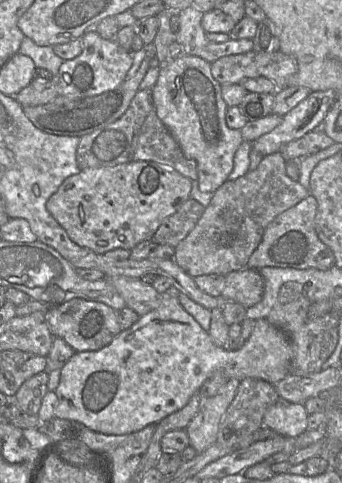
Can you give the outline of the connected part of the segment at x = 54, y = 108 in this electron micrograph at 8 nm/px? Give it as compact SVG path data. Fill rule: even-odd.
M153 43L145 46L147 46L147 55L137 73L131 78L126 78L116 89L90 97L66 97L58 95L50 103L40 106L23 107L25 115L39 130L57 136L82 137L113 123L128 109L149 68L159 65L156 61L156 49Z

